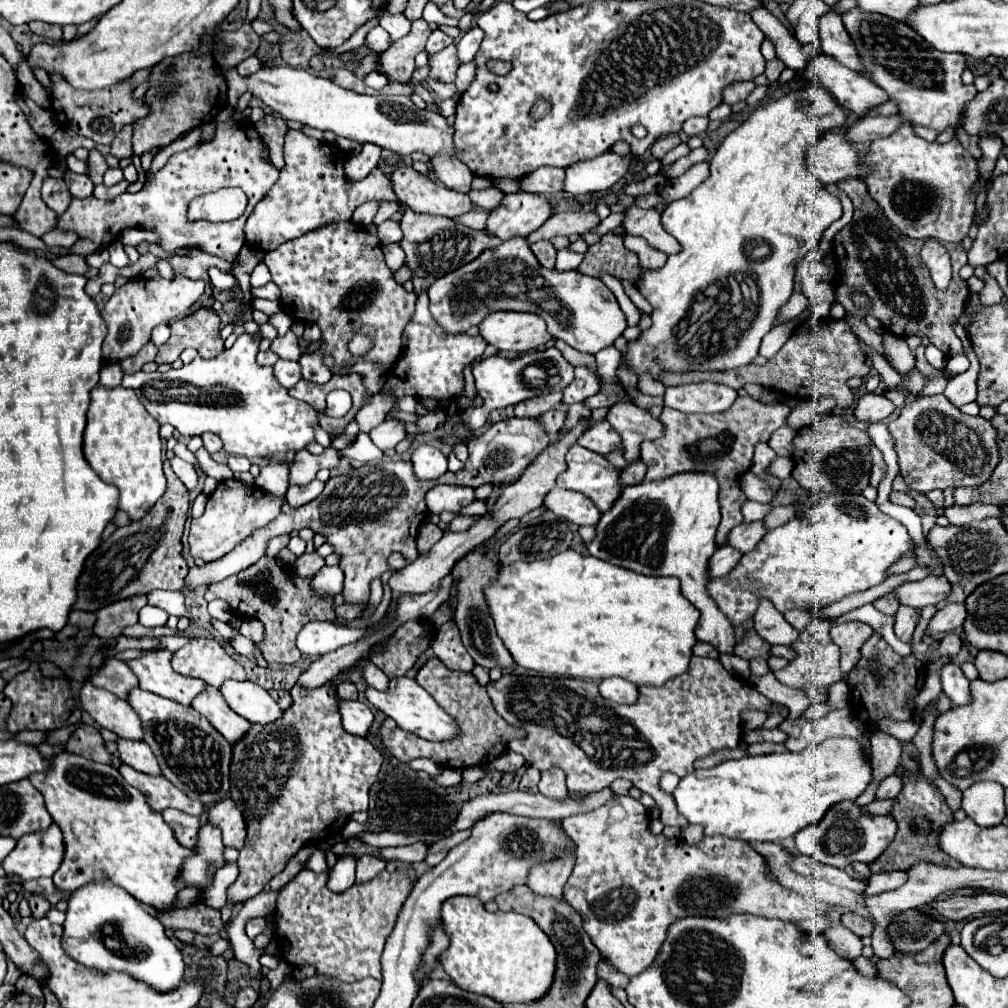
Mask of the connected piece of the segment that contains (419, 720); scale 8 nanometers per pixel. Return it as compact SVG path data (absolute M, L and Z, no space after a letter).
M407 676L391 678L389 688L385 692L379 692L373 686L367 686L365 696L377 710L381 710L385 716L393 718L399 728L413 732L425 740L439 740L441 742L441 740L449 740L457 734L457 726L455 726L453 718L441 710L441 706L429 696L427 690L423 690L417 684L415 678L407 678Z

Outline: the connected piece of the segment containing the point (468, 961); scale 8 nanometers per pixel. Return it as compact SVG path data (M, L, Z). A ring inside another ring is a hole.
M473 896L445 900L441 914L451 942L439 960L459 988L511 1004L533 1002L549 990L555 972L555 950L533 918L517 912L487 912Z

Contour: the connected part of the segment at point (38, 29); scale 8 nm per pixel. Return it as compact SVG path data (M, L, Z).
M29 22L29 28L39 34L39 36L45 36L49 40L55 40L55 42L61 42L63 40L63 28L57 26L57 24L45 24L45 22Z

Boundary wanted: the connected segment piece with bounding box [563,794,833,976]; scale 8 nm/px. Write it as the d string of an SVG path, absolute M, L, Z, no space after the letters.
M627 794L609 800L605 806L591 810L589 814L565 818L563 828L567 836L573 838L573 842L577 844L577 862L563 892L565 902L581 914L583 928L593 944L599 948L601 956L615 970L627 976L643 972L653 962L661 948L661 942L665 940L667 926L677 918L721 918L747 912L763 918L801 920L833 910L833 906L825 902L805 906L797 894L787 892L787 888L783 888L781 884L765 878L763 856L757 854L747 842L733 842L731 838L703 838L697 846L689 846L681 838L667 838L663 834L655 836L649 830L649 812L645 810L645 806Z

